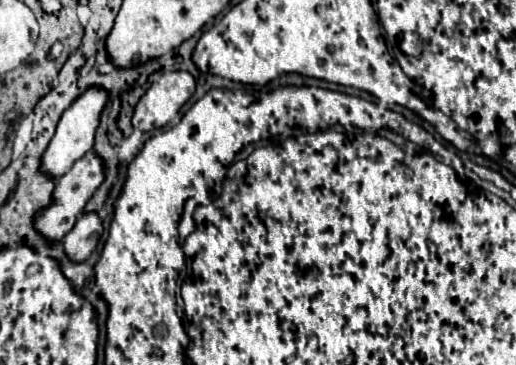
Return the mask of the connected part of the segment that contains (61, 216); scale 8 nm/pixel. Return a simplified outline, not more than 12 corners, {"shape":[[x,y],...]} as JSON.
{"shape":[[87,152],[55,182],[35,230],[61,242],[103,182],[103,162]]}

